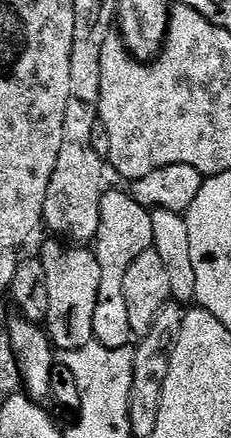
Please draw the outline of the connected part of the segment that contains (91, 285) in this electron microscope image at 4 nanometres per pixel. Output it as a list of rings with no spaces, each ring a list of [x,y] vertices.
[[[49,240],[53,241],[39,250],[43,271],[47,271],[47,291],[51,294],[47,332],[54,350],[75,351],[94,344],[95,307],[99,303],[99,259],[92,248],[77,247],[74,253],[68,253],[60,240]]]

